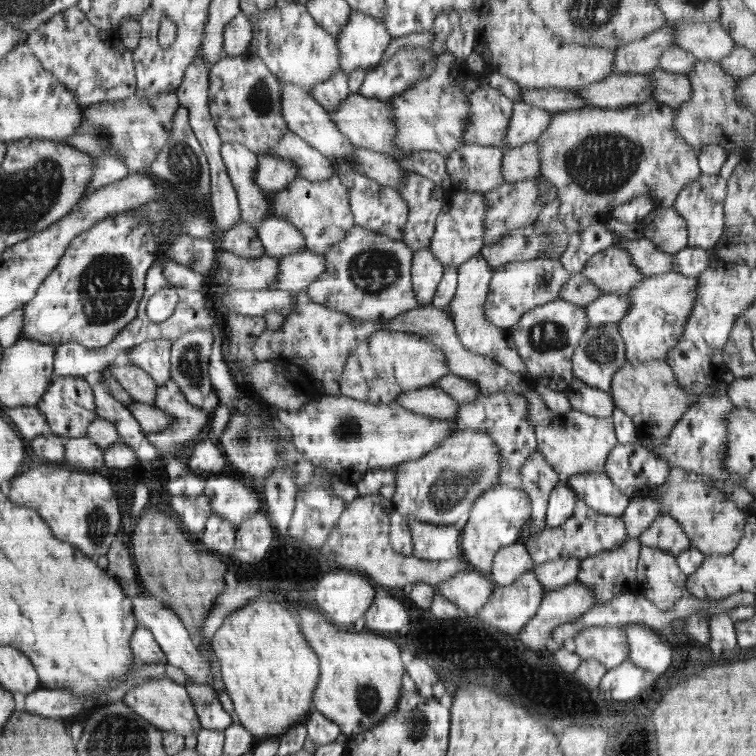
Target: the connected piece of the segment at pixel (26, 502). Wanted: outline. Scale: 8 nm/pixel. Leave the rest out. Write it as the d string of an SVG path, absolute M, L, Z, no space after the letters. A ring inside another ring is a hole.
M40 465L14 476L8 496L14 504L32 508L38 514L42 512L58 539L74 545L95 560L99 556L107 556L112 542L117 539L116 534L120 534L118 530L122 526L122 514L118 500L108 478L102 478L97 471L70 472L64 470L64 466Z

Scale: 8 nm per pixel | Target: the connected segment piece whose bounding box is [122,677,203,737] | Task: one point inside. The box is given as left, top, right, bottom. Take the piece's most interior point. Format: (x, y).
(163, 703)

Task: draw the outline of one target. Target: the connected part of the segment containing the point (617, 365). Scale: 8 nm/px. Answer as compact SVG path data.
M607 323L599 326L590 325L573 356L573 378L582 380L590 388L598 388L612 395L613 376L628 362L625 356L625 340L616 323Z

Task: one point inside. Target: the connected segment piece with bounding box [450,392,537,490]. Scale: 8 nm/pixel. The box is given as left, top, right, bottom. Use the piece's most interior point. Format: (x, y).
(504, 416)

